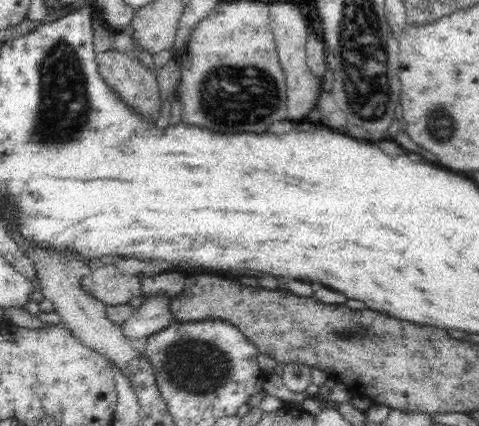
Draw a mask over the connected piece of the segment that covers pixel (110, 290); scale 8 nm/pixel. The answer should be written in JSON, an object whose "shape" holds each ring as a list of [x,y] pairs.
{"shape":[[[99,265],[88,277],[84,277],[81,280],[81,285],[90,295],[94,295],[104,304],[112,306],[129,304],[133,298],[144,295],[141,287],[141,278],[136,275],[130,277],[126,274],[121,274],[116,270],[115,266],[104,268],[104,266]]]}

